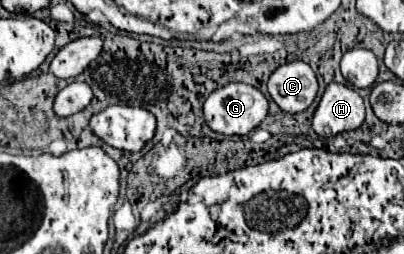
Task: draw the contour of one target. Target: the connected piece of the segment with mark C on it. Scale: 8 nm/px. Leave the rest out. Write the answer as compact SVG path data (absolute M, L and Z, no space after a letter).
M291 61L275 69L267 87L273 101L285 113L301 113L315 101L319 83L315 71L307 63Z

